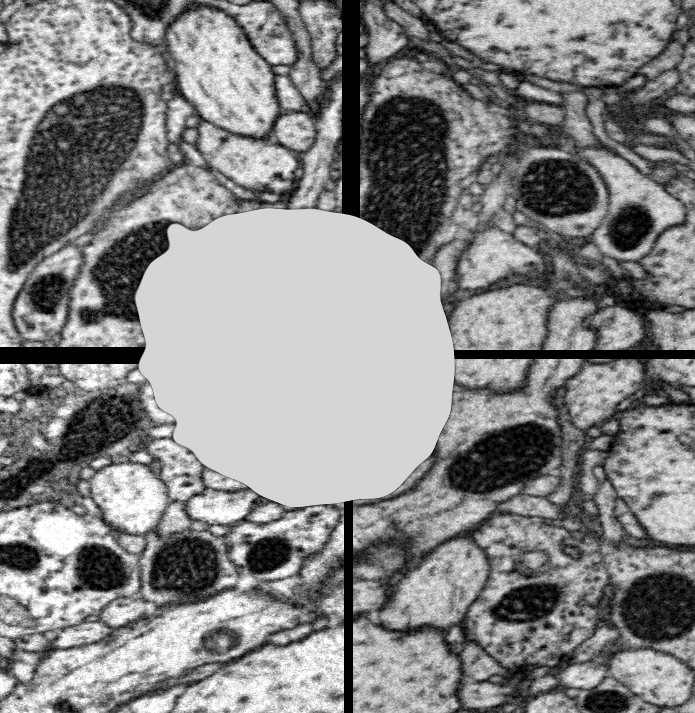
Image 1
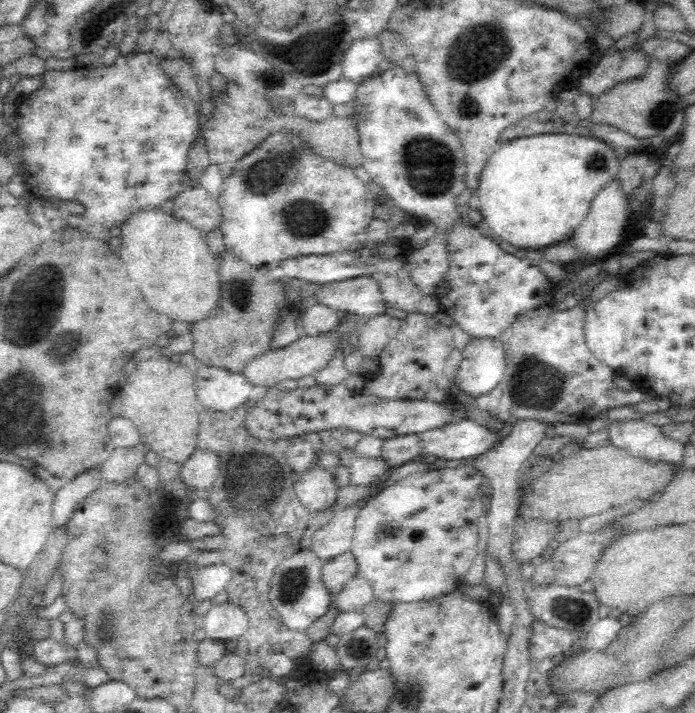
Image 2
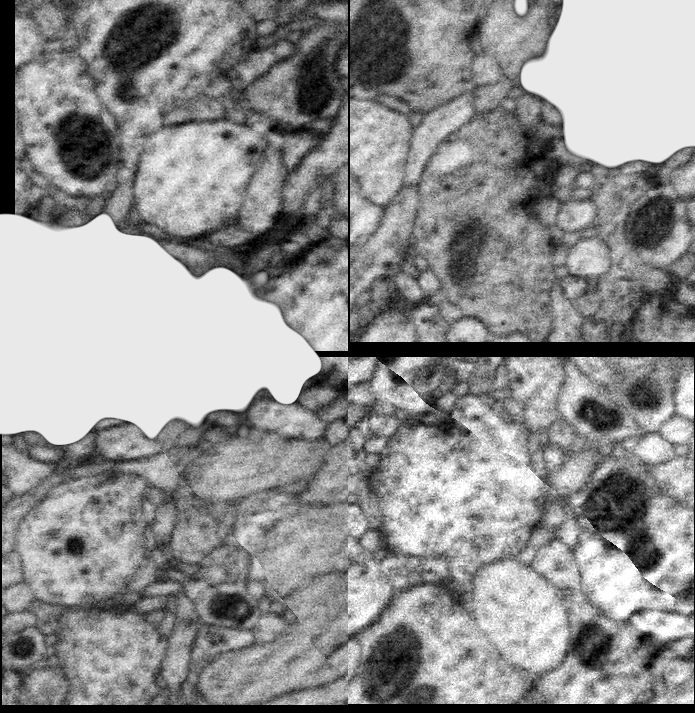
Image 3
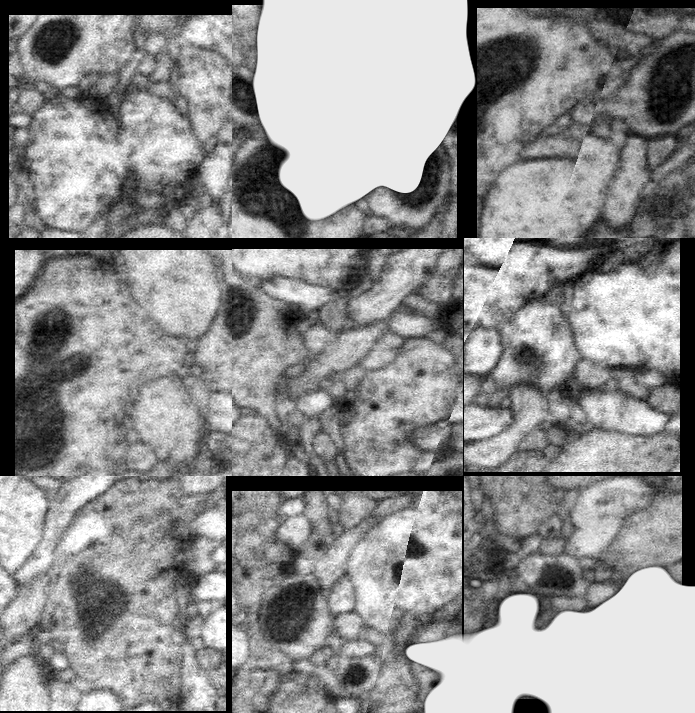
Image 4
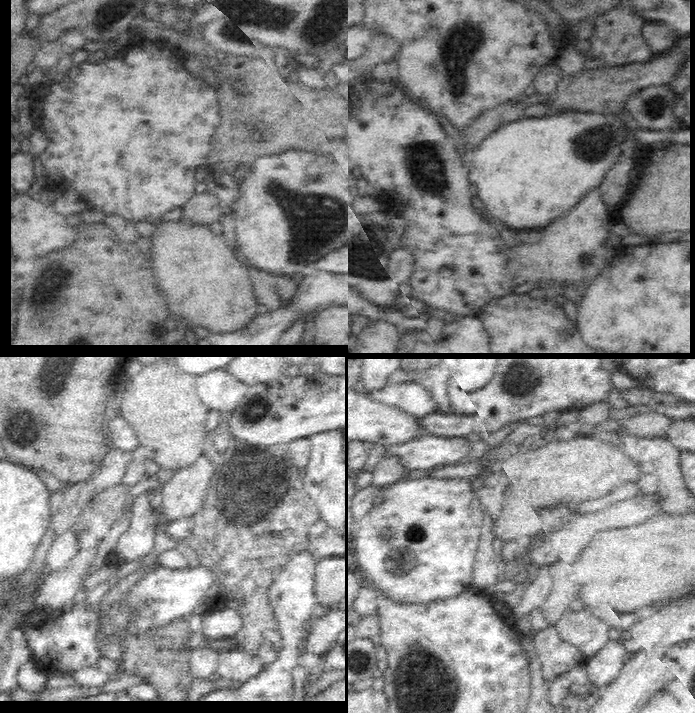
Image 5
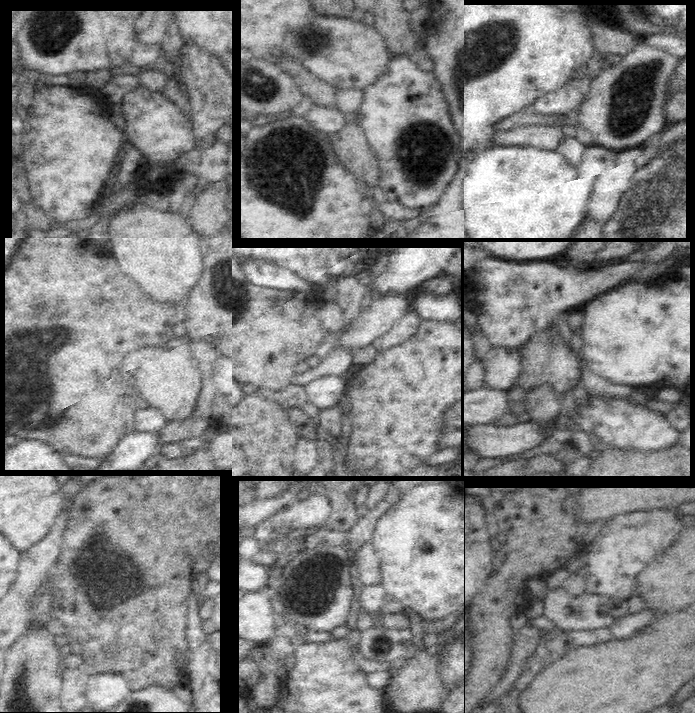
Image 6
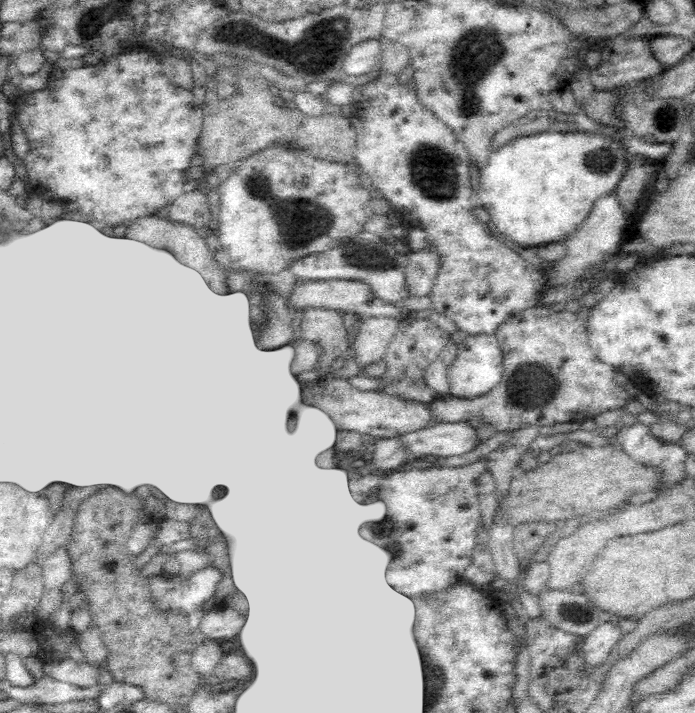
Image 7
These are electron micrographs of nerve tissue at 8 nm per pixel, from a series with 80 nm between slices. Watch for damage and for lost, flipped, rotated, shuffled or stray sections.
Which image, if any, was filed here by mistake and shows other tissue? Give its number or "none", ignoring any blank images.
1

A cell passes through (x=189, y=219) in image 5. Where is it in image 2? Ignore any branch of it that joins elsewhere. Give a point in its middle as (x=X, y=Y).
(x=193, y=205)

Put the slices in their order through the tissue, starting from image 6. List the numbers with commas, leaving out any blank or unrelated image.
6, 4, 3, 2, 7, 5

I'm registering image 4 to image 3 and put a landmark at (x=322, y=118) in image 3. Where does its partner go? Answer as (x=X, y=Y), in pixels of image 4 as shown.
(x=682, y=127)

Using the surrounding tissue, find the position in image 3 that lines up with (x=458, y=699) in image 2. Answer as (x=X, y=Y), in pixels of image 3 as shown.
(x=121, y=700)

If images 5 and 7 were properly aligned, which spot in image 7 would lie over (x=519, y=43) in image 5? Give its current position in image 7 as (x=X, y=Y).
(x=532, y=57)

